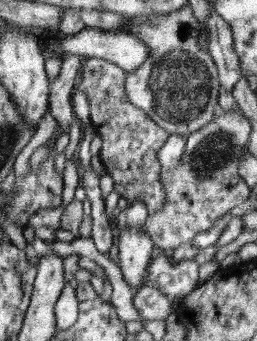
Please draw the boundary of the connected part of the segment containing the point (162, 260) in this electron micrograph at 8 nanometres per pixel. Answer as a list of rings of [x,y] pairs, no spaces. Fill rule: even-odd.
[[[170,254],[152,259],[147,266],[147,282],[170,300],[184,297],[199,285],[200,265],[194,259],[173,262]]]

